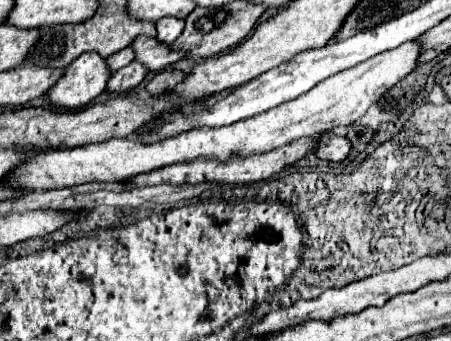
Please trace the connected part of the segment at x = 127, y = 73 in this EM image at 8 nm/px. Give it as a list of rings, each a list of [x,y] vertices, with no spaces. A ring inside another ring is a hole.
[[[132,62],[126,68],[120,68],[118,72],[114,72],[110,76],[104,92],[106,94],[126,94],[126,92],[130,92],[132,88],[136,88],[142,82],[142,78],[146,76],[146,72],[148,70],[142,64]]]

